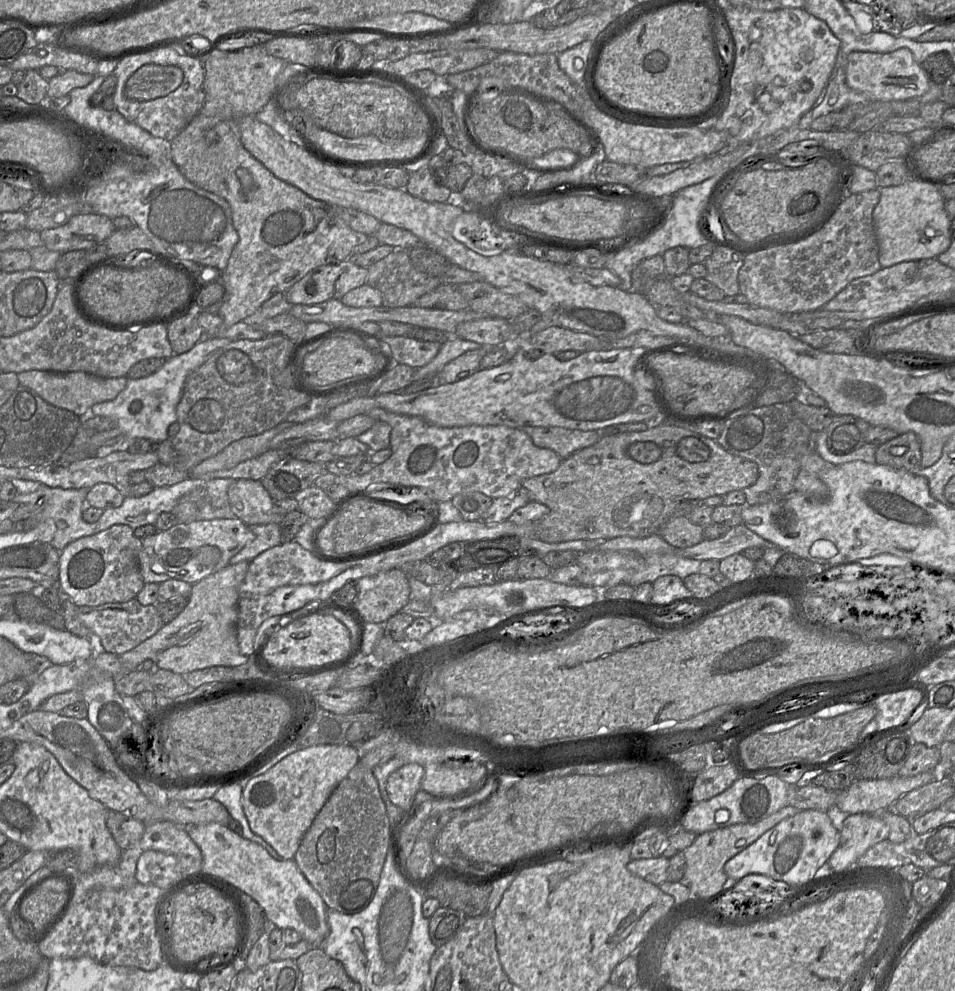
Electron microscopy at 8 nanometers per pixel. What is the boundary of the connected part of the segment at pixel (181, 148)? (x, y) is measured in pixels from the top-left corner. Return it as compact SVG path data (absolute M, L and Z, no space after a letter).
M197 114L171 141L172 159L181 173L196 186L224 198L232 210L233 225L239 241L234 247L226 269L222 272L225 295L219 315L230 327L253 315L262 304L277 293L286 293L313 269L348 260L353 249L363 242L363 234L351 229L333 211L333 204L312 199L300 189L274 176L242 145L237 121L226 121Z

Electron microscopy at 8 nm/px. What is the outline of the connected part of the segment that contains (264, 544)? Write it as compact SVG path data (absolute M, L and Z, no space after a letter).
M269 523L247 526L254 533L254 540L234 555L229 564L235 564L240 561L251 562L260 553L283 542L279 524Z

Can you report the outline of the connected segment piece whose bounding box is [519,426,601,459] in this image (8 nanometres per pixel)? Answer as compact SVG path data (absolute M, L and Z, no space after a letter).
M524 426L519 429L524 431L536 446L553 450L561 459L566 459L573 453L595 444L601 437L598 431L581 431L562 427Z

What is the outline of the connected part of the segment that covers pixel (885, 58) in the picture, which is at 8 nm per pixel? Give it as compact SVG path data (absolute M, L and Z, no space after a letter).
M905 48L889 53L851 52L847 57L846 83L854 91L864 94L868 100L876 101L919 98L930 88L926 73Z

